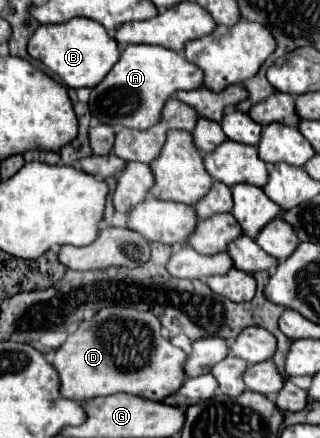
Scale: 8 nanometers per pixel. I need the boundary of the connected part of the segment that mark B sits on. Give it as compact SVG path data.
M80 17L60 25L40 25L30 37L28 53L32 59L44 63L50 71L54 71L66 83L66 87L72 89L96 87L120 57L116 39L110 37L100 23Z

